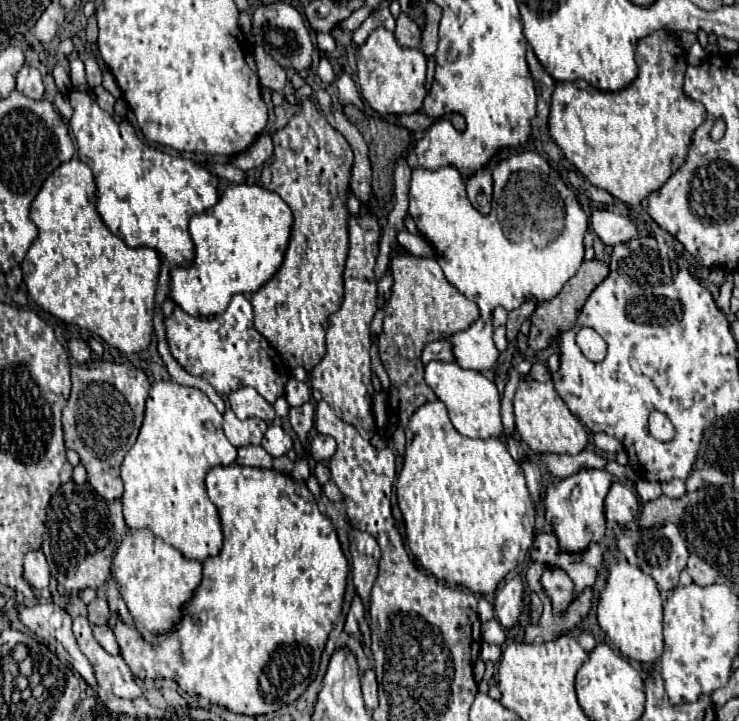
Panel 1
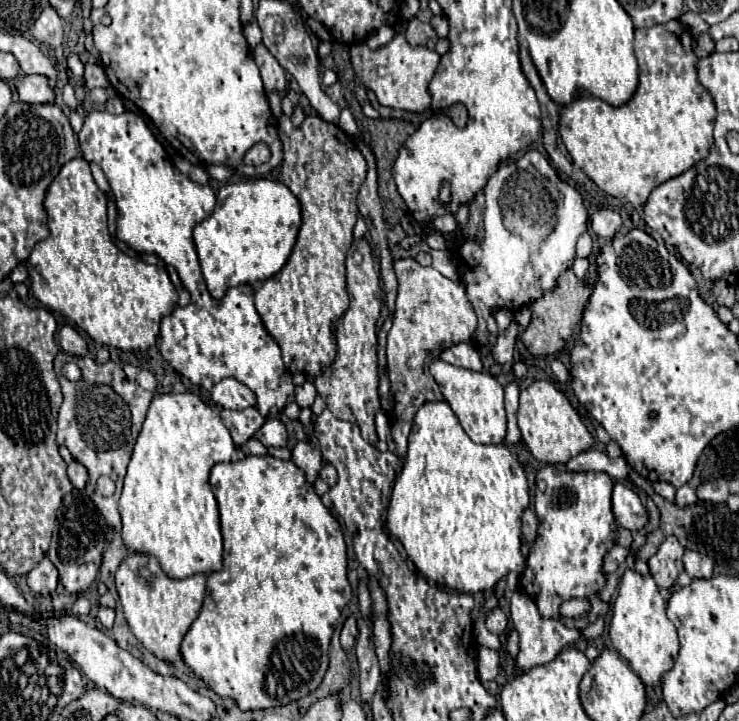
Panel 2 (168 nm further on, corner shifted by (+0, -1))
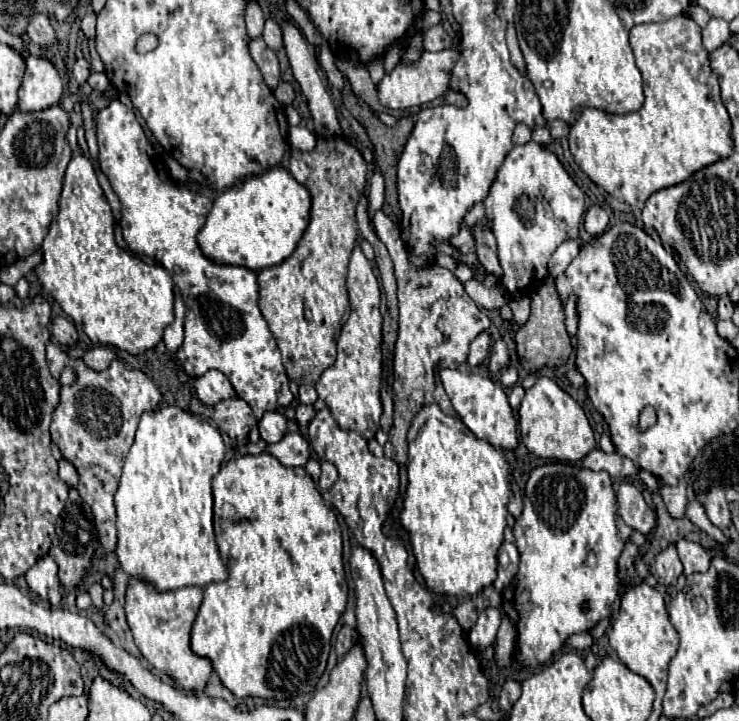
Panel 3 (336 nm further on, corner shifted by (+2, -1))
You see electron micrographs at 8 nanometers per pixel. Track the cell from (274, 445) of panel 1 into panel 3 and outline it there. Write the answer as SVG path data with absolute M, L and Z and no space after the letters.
M265 412L263 418L259 420L261 438L267 444L279 442L285 436L285 430L287 430L287 418L283 414L279 414L279 412Z

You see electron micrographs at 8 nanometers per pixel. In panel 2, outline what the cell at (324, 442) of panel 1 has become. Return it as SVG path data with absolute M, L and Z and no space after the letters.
M299 442L295 448L293 448L293 462L305 472L307 476L307 482L315 484L317 480L317 474L323 466L323 458L321 458L321 450L319 446L315 446L313 442Z

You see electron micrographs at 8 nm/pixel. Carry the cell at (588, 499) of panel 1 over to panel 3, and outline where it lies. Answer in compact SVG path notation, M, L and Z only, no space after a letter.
M549 462L531 472L525 486L523 512L513 526L521 562L513 582L503 590L501 602L505 616L509 616L517 630L515 660L521 666L535 668L545 664L567 644L571 634L589 632L599 620L611 616L611 606L617 600L621 588L617 560L631 534L633 528L627 526L617 514L617 498L609 474L565 462Z

